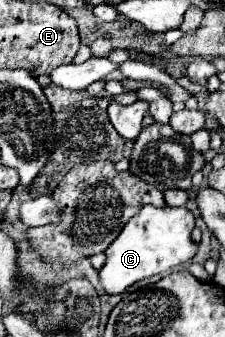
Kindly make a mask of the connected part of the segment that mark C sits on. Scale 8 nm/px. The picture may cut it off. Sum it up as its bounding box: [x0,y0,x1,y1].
[100,206,198,294]

